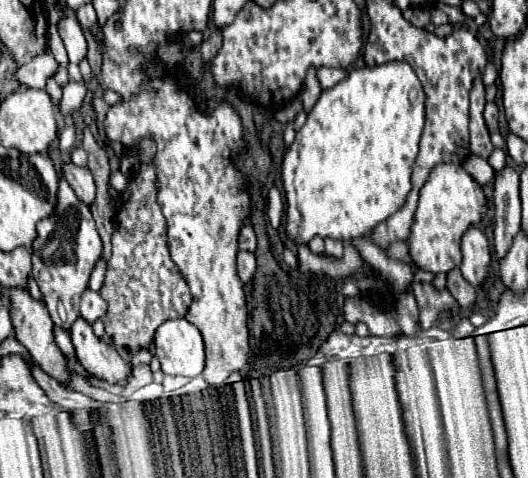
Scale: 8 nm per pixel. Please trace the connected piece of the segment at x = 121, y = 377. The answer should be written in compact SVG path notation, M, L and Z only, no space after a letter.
M78 317L68 333L78 361L90 375L106 379L108 383L126 383L130 375L130 365L124 363L124 359L116 353L112 345L94 335L92 325L86 323L86 319Z

